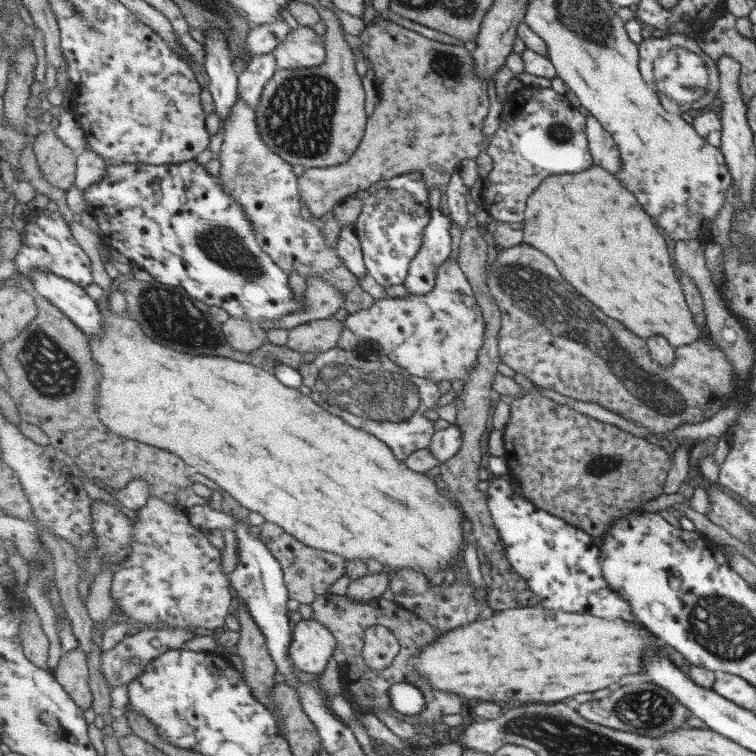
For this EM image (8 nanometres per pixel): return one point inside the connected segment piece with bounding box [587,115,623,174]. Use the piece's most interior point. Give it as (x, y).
(606, 152)

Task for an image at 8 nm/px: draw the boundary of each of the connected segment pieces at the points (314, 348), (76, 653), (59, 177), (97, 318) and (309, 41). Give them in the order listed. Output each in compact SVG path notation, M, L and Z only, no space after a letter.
M334 318L311 320L289 330L287 346L299 353L327 352L341 340L346 323Z
M77 648L62 654L53 675L83 710L92 708L93 692L89 686L89 664L83 650Z
M47 130L37 138L34 153L49 184L67 192L73 186L77 172L77 154L74 150L66 146L55 131Z
M35 270L29 276L36 294L48 298L93 340L103 332L103 314L97 302L85 292L85 288L53 272Z
M299 25L277 46L273 53L277 57L279 68L291 70L321 66L327 60L326 36L319 36L311 26Z

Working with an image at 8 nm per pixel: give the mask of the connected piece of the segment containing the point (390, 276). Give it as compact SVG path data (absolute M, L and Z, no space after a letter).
M409 172L392 180L381 181L352 196L363 202L359 217L354 222L368 272L384 287L404 284L411 263L423 246L423 236L432 217L427 183L421 172Z

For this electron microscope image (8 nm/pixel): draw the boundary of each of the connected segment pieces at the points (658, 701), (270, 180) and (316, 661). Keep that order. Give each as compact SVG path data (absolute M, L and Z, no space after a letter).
M653 682L623 686L599 702L597 700L583 702L575 705L575 709L591 722L615 730L633 731L635 734L651 736L651 738L661 738L669 730L686 728L689 716L693 716L691 710L683 705L671 691Z
M239 98L233 106L224 122L223 132L224 140L218 155L223 192L243 206L253 222L253 230L263 252L267 252L285 274L297 272L305 279L319 274L319 278L331 282L343 296L351 292L358 277L339 256L338 249L327 246L327 238L321 228L301 216L299 182L293 165L263 141L256 111L247 104L247 100Z
M312 617L293 625L290 656L299 670L322 675L332 662L336 649L337 637L325 623Z

